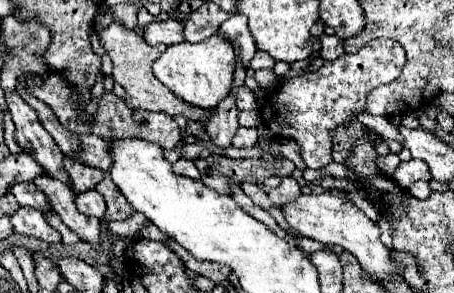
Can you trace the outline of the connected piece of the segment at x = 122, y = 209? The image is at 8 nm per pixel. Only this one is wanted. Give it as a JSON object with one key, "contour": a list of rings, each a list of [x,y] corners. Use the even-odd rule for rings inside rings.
{"contour":[[[105,172],[105,178],[95,188],[105,196],[105,202],[107,202],[105,220],[125,220],[125,216],[131,216],[133,208],[127,202],[127,198],[123,196],[123,192],[115,186],[109,172]]]}

